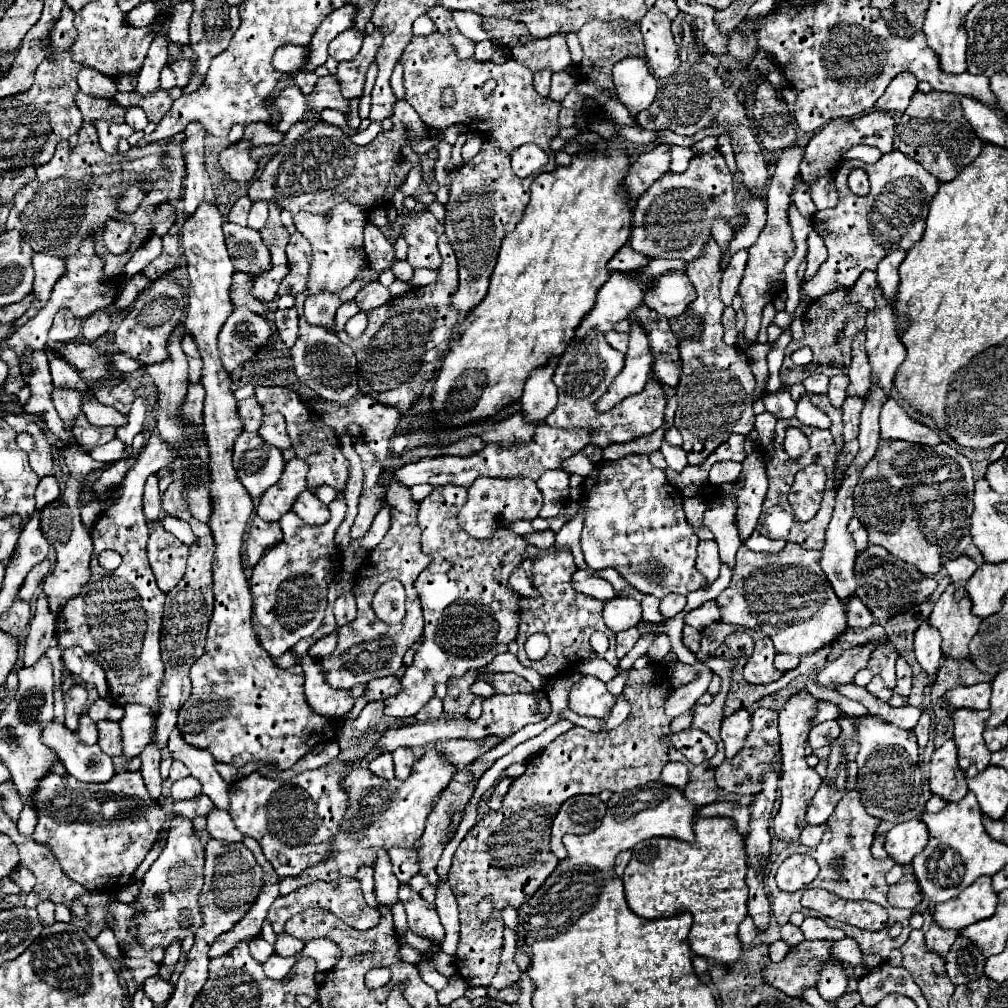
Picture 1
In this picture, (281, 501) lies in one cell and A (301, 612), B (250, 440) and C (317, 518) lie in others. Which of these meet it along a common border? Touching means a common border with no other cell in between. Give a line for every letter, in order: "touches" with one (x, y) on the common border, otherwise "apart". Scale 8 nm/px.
A: touches (284, 515)
B: touches (273, 484)
C: touches (298, 496)

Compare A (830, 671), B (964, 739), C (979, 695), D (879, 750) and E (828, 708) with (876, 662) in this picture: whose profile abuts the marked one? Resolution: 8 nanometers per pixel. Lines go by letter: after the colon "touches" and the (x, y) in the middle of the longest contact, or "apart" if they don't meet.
A: touches (870, 655)
B: apart
C: apart
D: apart
E: apart

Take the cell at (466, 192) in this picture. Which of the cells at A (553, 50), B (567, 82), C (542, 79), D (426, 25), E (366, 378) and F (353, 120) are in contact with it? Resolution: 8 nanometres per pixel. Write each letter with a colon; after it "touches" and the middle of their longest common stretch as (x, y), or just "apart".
A: touches (522, 64)
B: touches (553, 100)
C: touches (536, 90)
D: touches (425, 35)
E: touches (457, 276)
F: apart

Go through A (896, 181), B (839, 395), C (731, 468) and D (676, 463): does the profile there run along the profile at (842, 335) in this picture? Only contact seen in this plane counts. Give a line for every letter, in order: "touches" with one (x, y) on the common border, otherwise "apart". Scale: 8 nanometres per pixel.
A: touches (830, 291)
B: touches (839, 374)
C: apart
D: apart

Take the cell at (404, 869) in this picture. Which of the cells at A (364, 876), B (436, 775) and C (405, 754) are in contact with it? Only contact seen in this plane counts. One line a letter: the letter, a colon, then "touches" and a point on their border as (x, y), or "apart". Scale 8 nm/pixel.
A: apart
B: touches (399, 847)
C: apart

